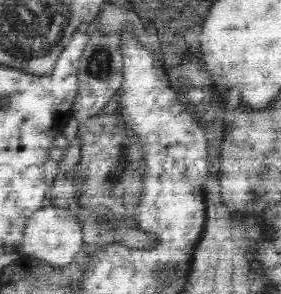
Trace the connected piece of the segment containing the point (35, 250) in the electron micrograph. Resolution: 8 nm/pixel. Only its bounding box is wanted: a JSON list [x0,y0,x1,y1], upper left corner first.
[19,204,84,267]

